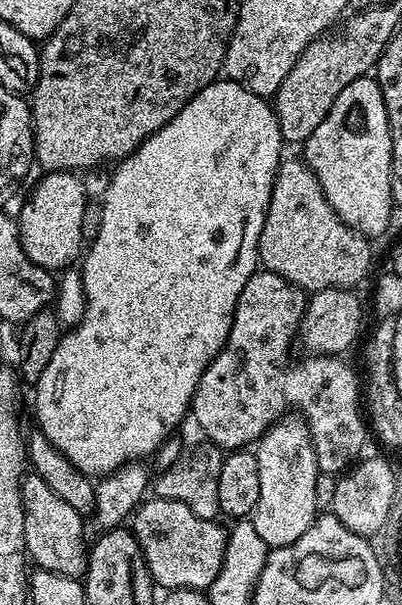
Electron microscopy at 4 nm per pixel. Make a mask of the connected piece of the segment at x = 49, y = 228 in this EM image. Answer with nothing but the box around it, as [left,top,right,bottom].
[17,171,87,271]

